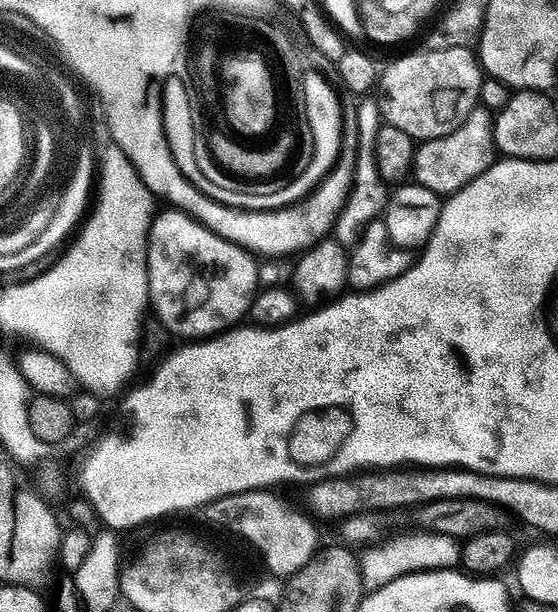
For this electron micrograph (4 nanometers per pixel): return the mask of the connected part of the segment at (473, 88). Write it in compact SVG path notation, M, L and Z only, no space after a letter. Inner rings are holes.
M442 46L438 50L418 50L415 54L406 54L395 62L386 66L386 71L380 74L380 90L382 86L382 102L380 101L380 114L385 125L401 126L408 132L408 136L415 140L439 138L448 136L480 102L480 88L484 71L478 55L469 46Z

